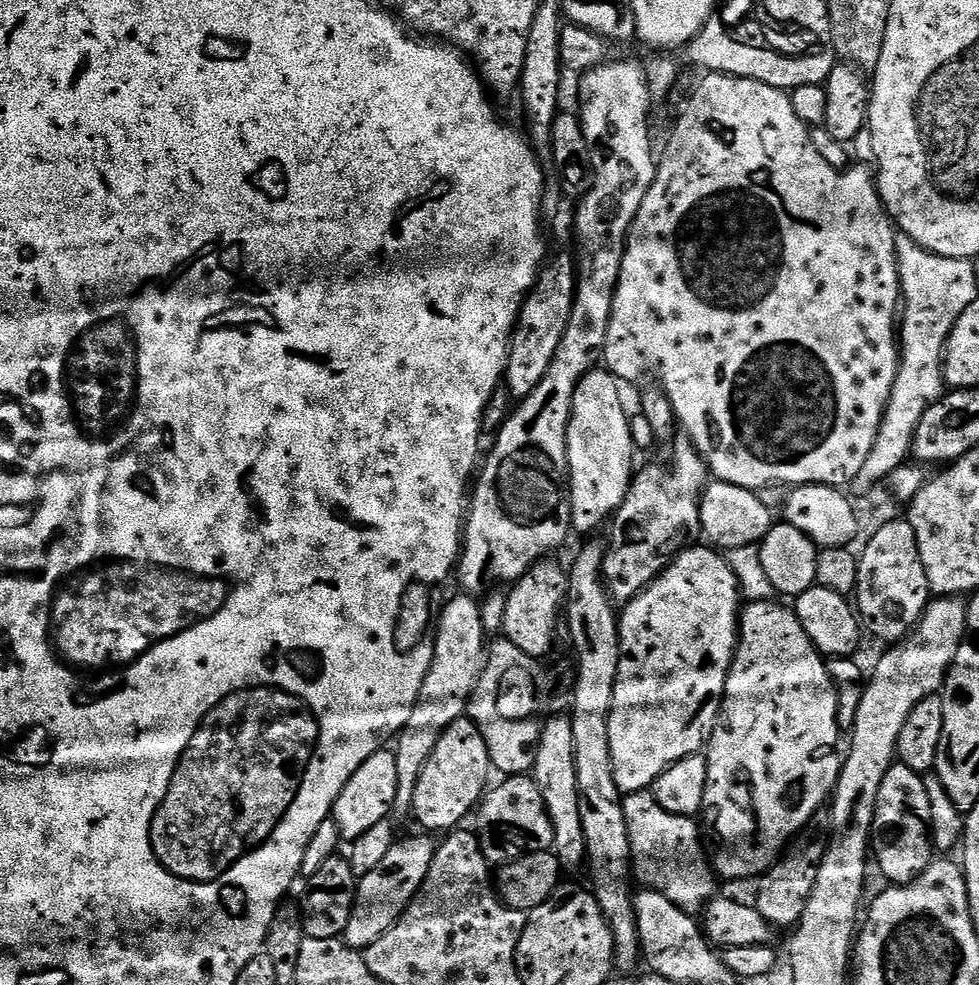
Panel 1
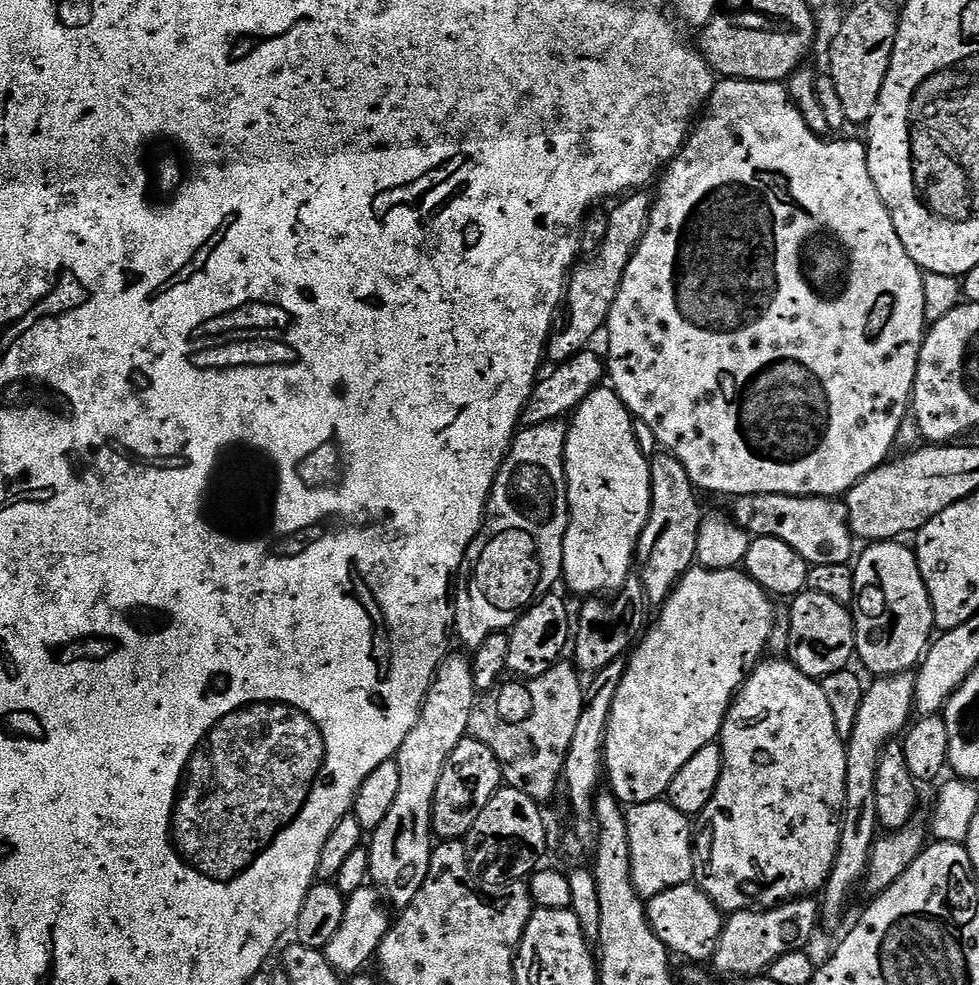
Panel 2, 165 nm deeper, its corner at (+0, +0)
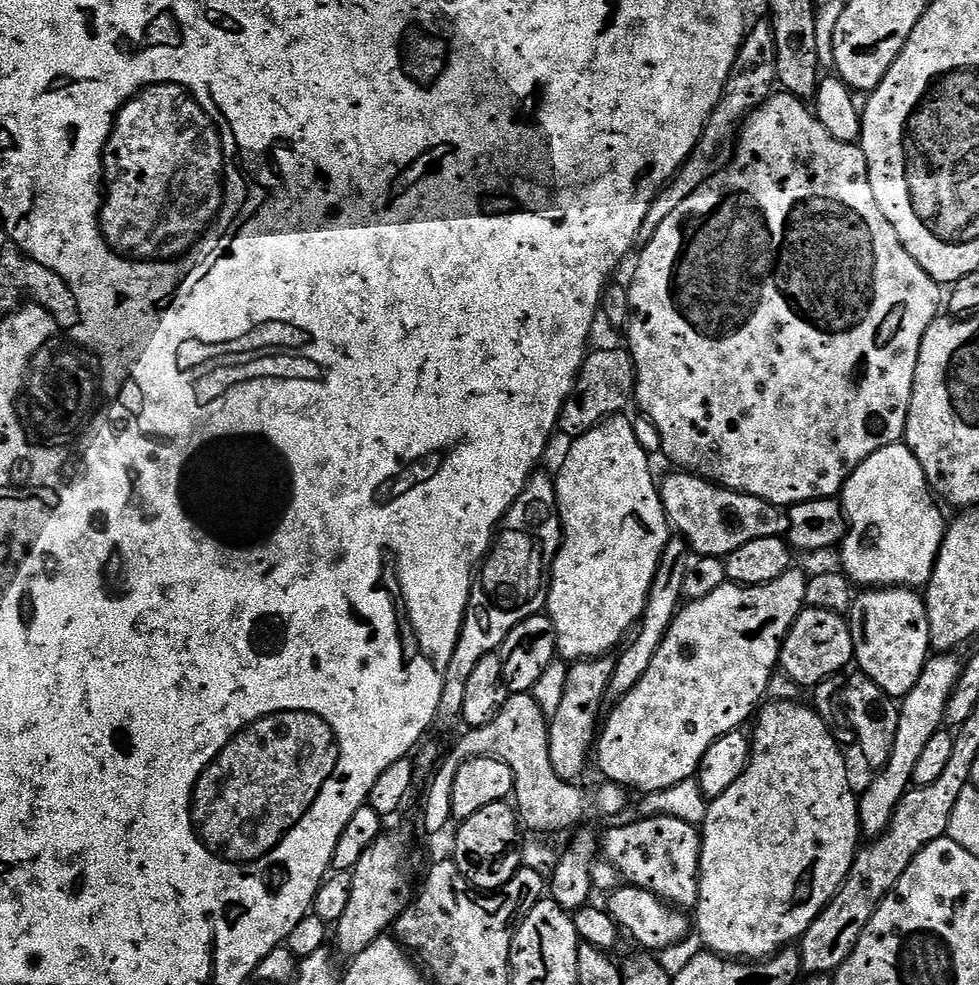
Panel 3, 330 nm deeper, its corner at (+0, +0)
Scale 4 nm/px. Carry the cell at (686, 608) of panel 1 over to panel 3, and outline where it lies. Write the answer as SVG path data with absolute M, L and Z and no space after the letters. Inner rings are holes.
M789 570L769 584L746 585L725 582L722 586L718 586L718 590L706 594L706 598L685 603L677 611L675 618L672 619L672 625L668 627L668 635L665 636L658 654L654 654L654 662L650 662L650 670L646 670L646 674L642 674L642 678L638 682L638 686L634 686L634 690L627 692L618 701L615 705L616 709L609 714L608 720L606 716L602 727L599 729L598 739L594 745L594 764L595 767L596 764L600 767L601 774L608 779L608 782L619 786L621 789L623 789L622 787L637 788L637 793L643 794L654 790L666 790L678 782L693 779L696 771L700 769L700 763L706 754L706 750L710 750L713 742L722 738L722 734L730 734L743 729L745 727L744 723L747 720L749 723L753 719L754 713L761 707L765 697L768 696L769 682L777 675L780 651L788 632L792 629L792 623L796 621L806 607L804 599L806 598L808 576L796 571Z

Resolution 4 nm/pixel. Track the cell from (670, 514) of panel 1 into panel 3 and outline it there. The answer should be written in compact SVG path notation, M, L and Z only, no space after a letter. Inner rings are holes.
M612 658L578 660L568 664L566 686L562 689L562 702L548 722L550 766L554 766L554 774L558 774L558 778L576 782L587 770L588 764L590 768L590 757L593 755L594 745L598 739L598 727L602 722L600 707L608 696L608 687L615 669L616 661Z

